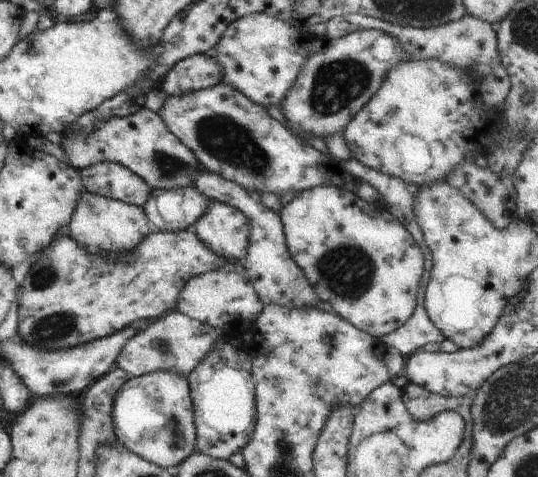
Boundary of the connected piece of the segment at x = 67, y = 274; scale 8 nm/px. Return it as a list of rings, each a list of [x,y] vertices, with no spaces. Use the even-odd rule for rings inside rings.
[[[152,229],[142,242],[127,253],[91,253],[67,235],[67,231],[44,249],[43,256],[34,260],[21,284],[18,295],[18,322],[16,333],[31,347],[55,351],[86,344],[131,325],[137,319],[155,319],[175,309],[182,286],[193,276],[213,270],[232,268],[247,278],[243,261],[227,262],[211,251],[195,234],[188,230],[159,232]]]

